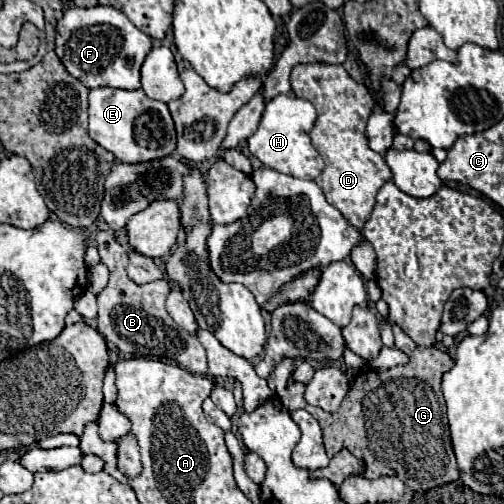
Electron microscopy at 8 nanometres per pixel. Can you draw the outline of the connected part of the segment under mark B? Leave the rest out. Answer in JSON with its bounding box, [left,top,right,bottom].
[95,231,217,385]

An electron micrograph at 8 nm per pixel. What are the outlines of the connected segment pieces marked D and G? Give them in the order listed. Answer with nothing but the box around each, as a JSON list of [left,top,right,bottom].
[[291,65,391,229],[279,347,459,493]]

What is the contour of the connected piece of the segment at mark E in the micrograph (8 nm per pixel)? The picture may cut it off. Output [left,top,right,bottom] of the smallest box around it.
[89,89,175,163]

